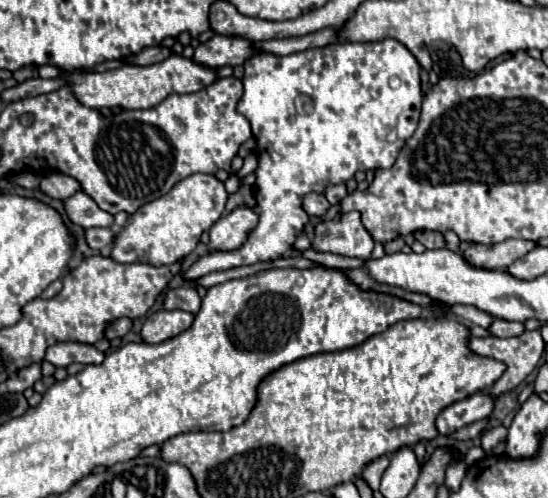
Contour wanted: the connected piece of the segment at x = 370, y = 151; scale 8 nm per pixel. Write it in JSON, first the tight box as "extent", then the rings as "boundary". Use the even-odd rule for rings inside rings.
{"extent":[182,39,422,281],"boundary":[[[382,39],[382,41],[374,41],[374,43],[350,43],[350,41],[340,41],[334,45],[326,45],[320,49],[306,49],[300,53],[290,53],[284,57],[272,55],[272,53],[260,53],[252,59],[248,59],[244,63],[244,95],[238,103],[238,111],[250,121],[252,125],[252,133],[256,139],[256,155],[258,155],[258,169],[256,169],[256,199],[258,199],[258,215],[260,215],[260,223],[258,227],[250,233],[250,237],[246,239],[246,243],[230,253],[208,253],[204,257],[200,257],[188,271],[182,273],[184,281],[196,281],[208,273],[214,271],[228,271],[240,265],[254,265],[258,261],[268,261],[268,259],[276,259],[280,255],[284,255],[288,249],[292,249],[294,239],[300,235],[302,227],[308,223],[308,215],[302,209],[302,195],[316,191],[316,193],[324,193],[324,189],[328,185],[336,185],[336,183],[346,183],[348,179],[354,177],[356,171],[368,171],[368,169],[388,169],[394,165],[398,151],[402,149],[402,145],[406,143],[406,139],[416,131],[418,127],[418,119],[420,119],[420,103],[422,103],[422,79],[420,79],[420,63],[416,61],[416,57],[396,39]],[[296,99],[302,99],[302,109],[296,107]]]}

